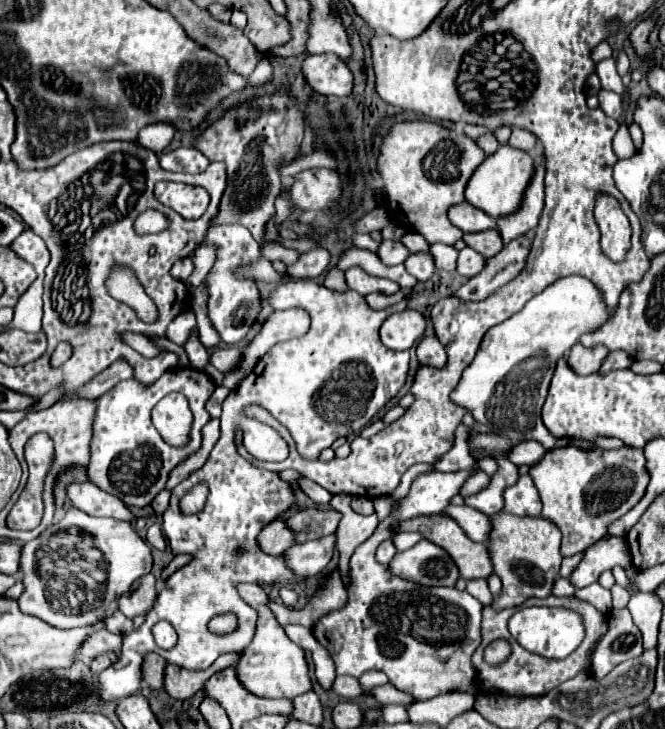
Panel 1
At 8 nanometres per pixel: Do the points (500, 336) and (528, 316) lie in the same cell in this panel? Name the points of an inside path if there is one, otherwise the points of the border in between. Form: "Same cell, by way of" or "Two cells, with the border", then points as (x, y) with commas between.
Same cell, by way of (510, 328)

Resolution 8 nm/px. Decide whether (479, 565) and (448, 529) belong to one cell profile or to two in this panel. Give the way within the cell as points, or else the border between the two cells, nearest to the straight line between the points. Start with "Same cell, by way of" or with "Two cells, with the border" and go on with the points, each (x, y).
Same cell, by way of (458, 549)

